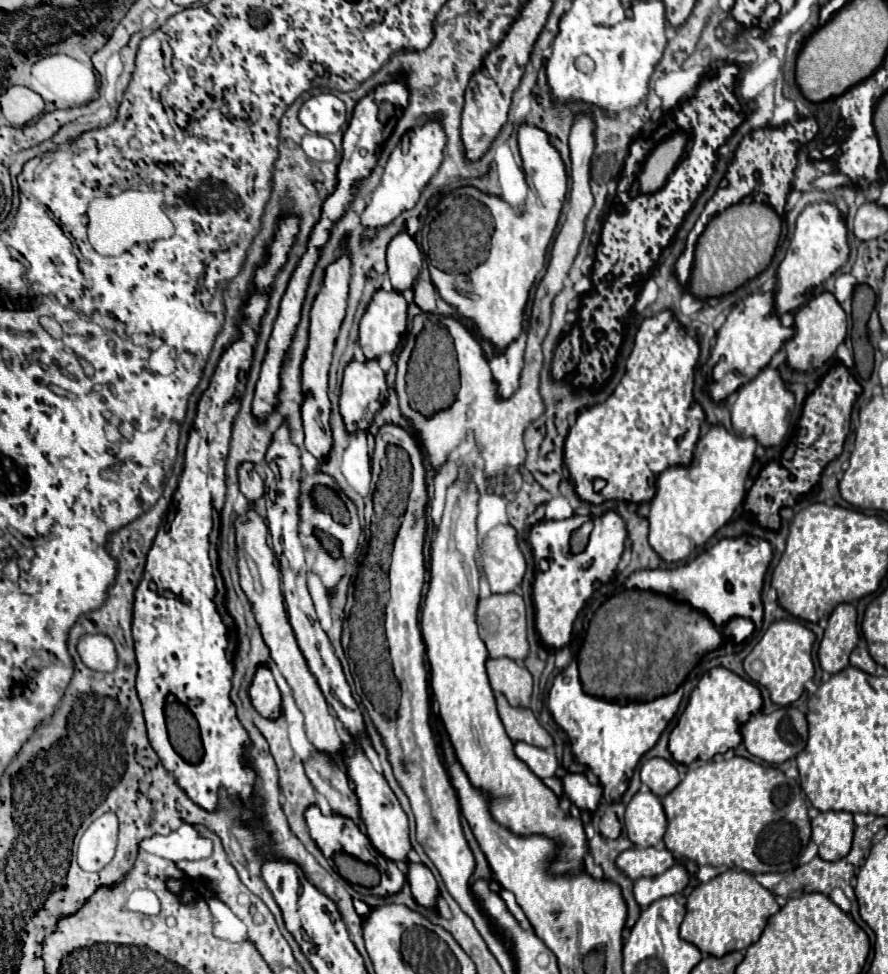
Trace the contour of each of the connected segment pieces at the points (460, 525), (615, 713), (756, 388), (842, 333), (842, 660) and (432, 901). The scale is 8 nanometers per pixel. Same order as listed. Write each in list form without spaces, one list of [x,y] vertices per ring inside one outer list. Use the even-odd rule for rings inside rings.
[[[456,483],[448,489],[448,499],[446,499],[446,509],[444,517],[438,529],[438,537],[432,547],[432,565],[430,565],[430,587],[424,599],[422,607],[422,637],[426,645],[426,655],[430,663],[430,687],[432,695],[438,703],[438,715],[444,721],[444,727],[450,735],[450,741],[456,749],[456,757],[462,763],[464,771],[468,773],[472,785],[488,791],[492,795],[492,815],[498,823],[508,827],[510,831],[518,835],[546,835],[552,837],[560,843],[560,853],[558,859],[552,863],[554,873],[578,873],[584,865],[584,825],[580,817],[570,815],[560,807],[560,799],[554,795],[552,789],[548,789],[540,777],[536,777],[530,767],[522,761],[516,759],[514,745],[508,739],[504,725],[498,717],[496,711],[496,699],[494,691],[488,683],[486,675],[486,659],[488,651],[484,647],[484,641],[478,635],[478,625],[476,625],[476,607],[478,607],[478,571],[474,563],[474,551],[476,551],[476,515],[478,515],[478,493],[476,485],[470,483],[470,491],[462,489],[462,483]]]
[[[572,661],[560,675],[556,675],[548,695],[548,707],[554,721],[566,731],[576,761],[590,767],[598,775],[604,793],[610,793],[610,797],[618,801],[620,793],[628,789],[640,757],[656,745],[660,733],[676,715],[682,697],[682,686],[652,701],[616,703],[604,697],[594,697],[582,689],[578,665]]]
[[[770,365],[764,367],[750,383],[742,385],[732,403],[732,429],[736,435],[756,437],[756,441],[764,447],[776,447],[786,439],[788,433],[788,413],[794,409],[794,393],[786,387],[778,369]]]
[[[824,291],[818,297],[814,297],[812,301],[808,301],[802,309],[796,311],[796,315],[794,315],[794,329],[796,329],[796,333],[784,345],[786,353],[788,353],[786,361],[794,369],[814,371],[820,365],[824,365],[824,361],[828,361],[836,353],[836,347],[846,337],[848,321],[846,321],[844,309],[836,301],[836,297],[832,293],[828,293],[828,291]]]
[[[840,603],[824,631],[824,639],[818,649],[818,661],[822,669],[830,675],[848,667],[848,657],[858,643],[858,613],[856,607],[848,603]]]
[[[406,861],[406,867],[408,867],[408,885],[412,887],[412,895],[414,899],[428,907],[428,909],[434,909],[436,907],[436,895],[438,895],[438,887],[436,887],[436,881],[434,881],[434,875],[430,873],[430,869],[422,863],[414,863],[414,861]]]

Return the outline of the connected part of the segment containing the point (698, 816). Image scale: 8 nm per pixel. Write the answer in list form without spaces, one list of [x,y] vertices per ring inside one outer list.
[[[746,757],[710,761],[702,767],[690,769],[684,781],[662,797],[662,805],[668,815],[668,829],[664,835],[666,847],[698,865],[724,865],[728,869],[744,869],[754,875],[788,873],[798,865],[798,859],[810,841],[810,817],[800,785],[794,779],[788,779],[778,767],[760,765]]]

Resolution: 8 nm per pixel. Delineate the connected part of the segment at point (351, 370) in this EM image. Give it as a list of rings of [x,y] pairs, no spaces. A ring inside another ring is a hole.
[[[352,361],[346,371],[344,371],[344,381],[342,381],[342,395],[340,395],[340,415],[344,419],[346,431],[356,433],[356,431],[368,431],[372,425],[376,413],[382,409],[382,405],[388,399],[388,385],[386,377],[376,361]]]

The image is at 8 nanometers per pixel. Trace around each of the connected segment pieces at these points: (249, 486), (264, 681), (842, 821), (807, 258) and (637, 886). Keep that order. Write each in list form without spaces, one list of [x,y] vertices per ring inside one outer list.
[[[242,463],[238,475],[240,475],[240,491],[246,495],[250,503],[256,503],[264,495],[264,481],[254,471],[252,463]]]
[[[258,667],[256,677],[250,687],[252,705],[268,719],[276,719],[282,711],[282,693],[272,677],[272,671],[266,667]]]
[[[826,811],[812,819],[812,841],[818,845],[818,855],[824,861],[838,861],[848,855],[854,835],[852,813]]]
[[[818,201],[818,203],[808,205],[798,217],[794,237],[790,241],[784,261],[778,267],[778,273],[776,273],[778,285],[776,285],[776,293],[774,293],[774,297],[776,297],[774,305],[776,305],[778,313],[796,311],[806,301],[806,293],[812,287],[822,285],[832,273],[836,273],[846,263],[848,255],[850,255],[848,229],[846,229],[846,223],[844,223],[842,213],[836,207],[836,203]]]
[[[676,863],[668,871],[656,877],[644,877],[634,881],[634,895],[642,909],[646,909],[650,903],[654,903],[660,897],[676,895],[688,885],[688,871],[684,865]]]

